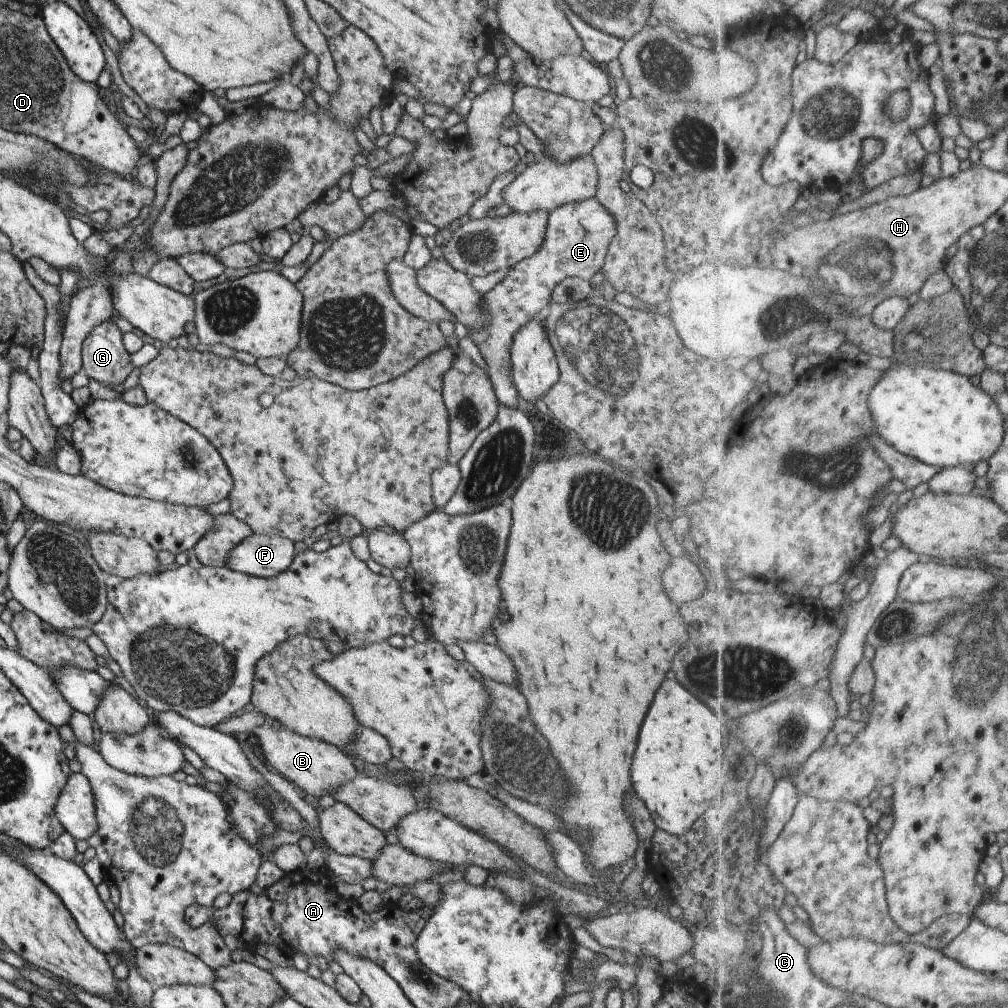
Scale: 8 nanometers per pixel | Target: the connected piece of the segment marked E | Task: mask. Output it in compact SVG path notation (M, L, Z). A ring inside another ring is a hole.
M594 197L571 202L548 212L541 246L527 258L507 268L507 276L495 284L489 292L481 295L481 310L487 316L487 326L479 330L467 330L467 338L473 342L483 358L498 404L517 408L517 392L511 383L511 362L509 348L515 332L540 316L550 302L551 290L563 278L574 277L591 280L599 271L611 238L615 236L615 219Z

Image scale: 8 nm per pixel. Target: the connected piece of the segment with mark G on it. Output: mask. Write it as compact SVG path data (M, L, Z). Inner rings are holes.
M109 320L87 334L80 352L80 372L107 387L119 386L133 370L123 348L122 334Z

